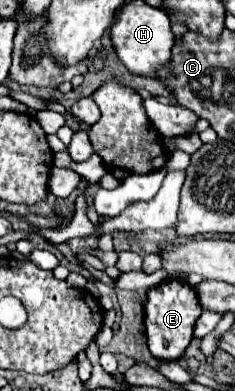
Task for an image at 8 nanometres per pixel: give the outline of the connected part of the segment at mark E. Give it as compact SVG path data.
M166 278L156 288L148 290L144 306L144 324L150 352L164 362L178 360L192 340L194 324L200 318L200 314L202 306L198 302L198 292L182 278Z

